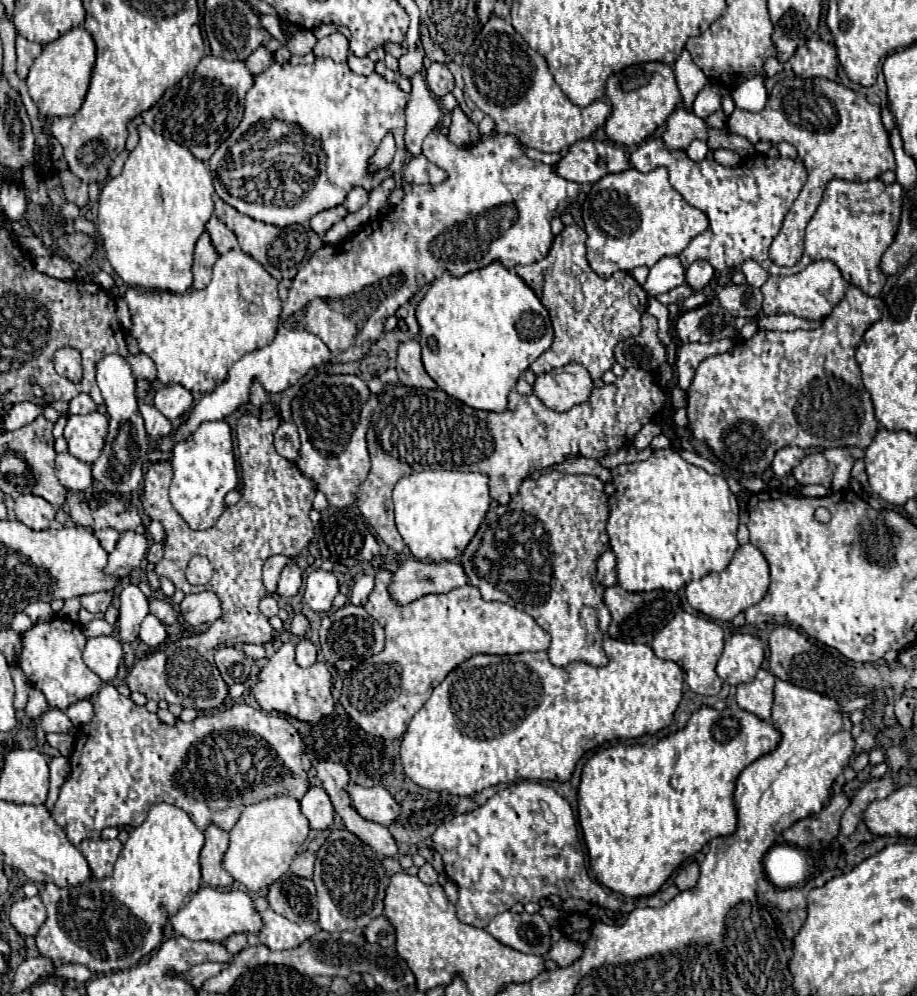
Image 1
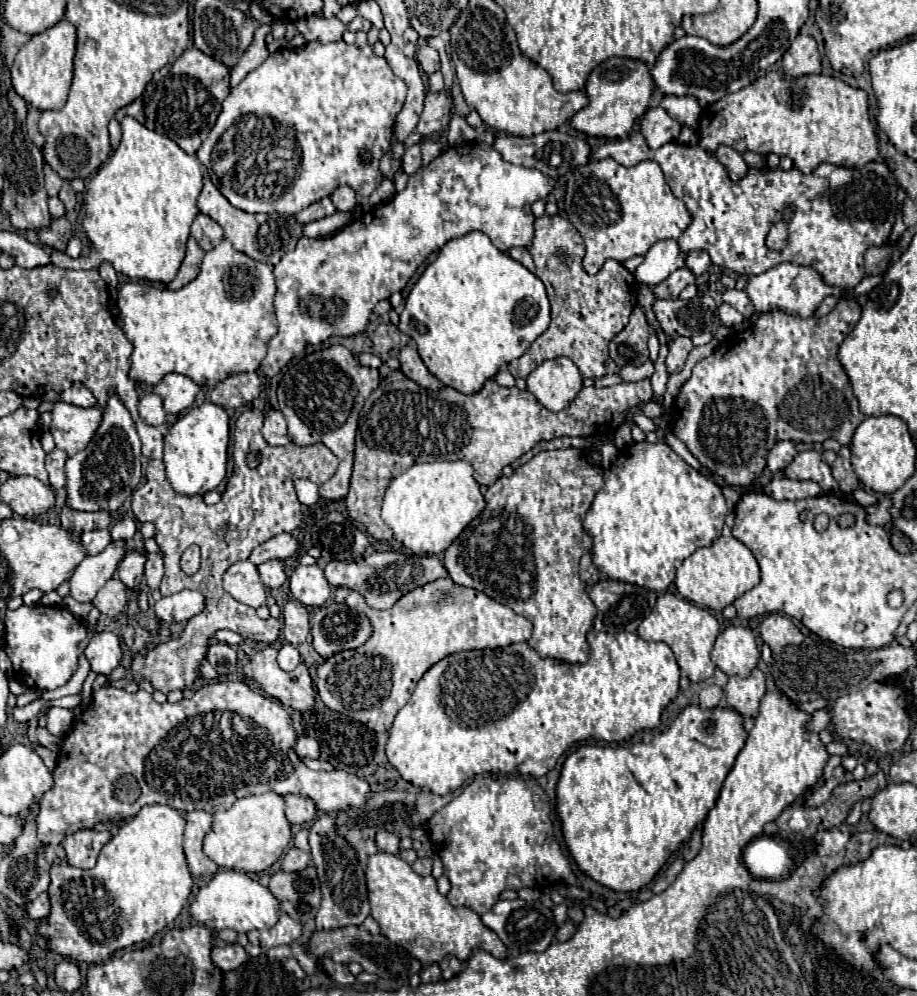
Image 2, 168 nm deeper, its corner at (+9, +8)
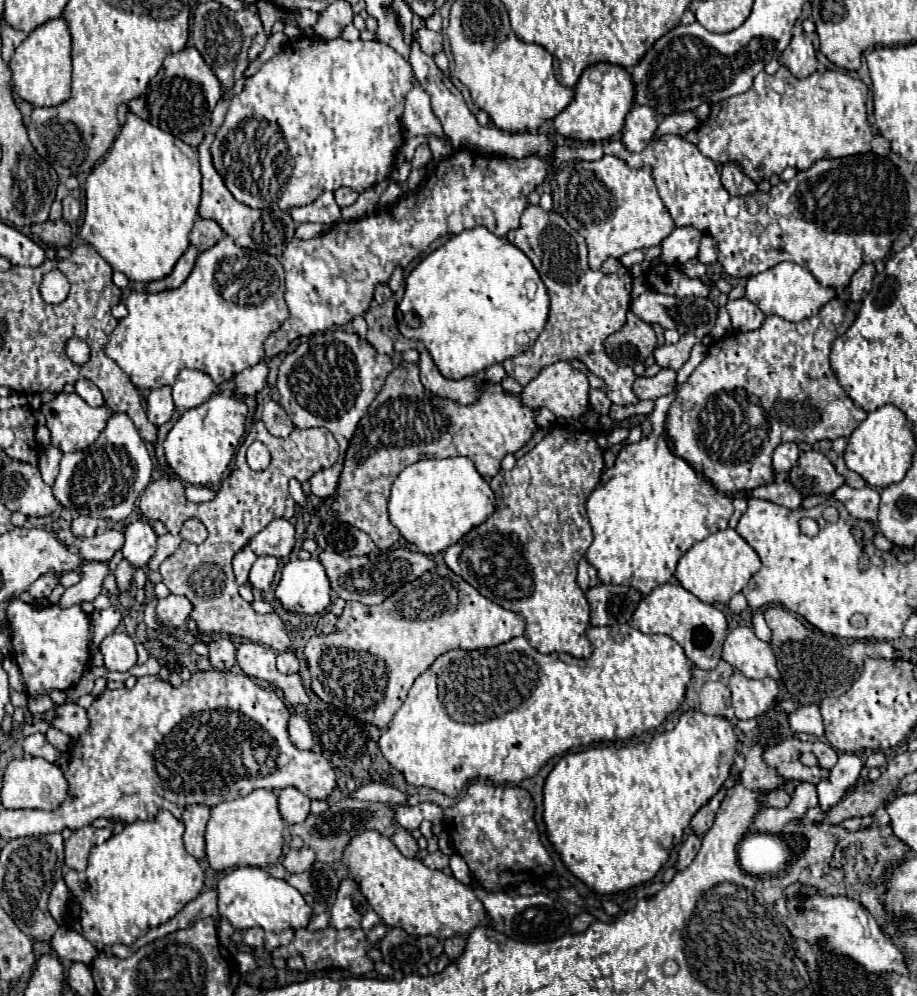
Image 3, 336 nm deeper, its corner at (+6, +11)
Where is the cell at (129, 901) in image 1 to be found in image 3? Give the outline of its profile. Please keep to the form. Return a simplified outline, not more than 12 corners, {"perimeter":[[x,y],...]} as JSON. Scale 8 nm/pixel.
{"perimeter":[[171,811],[67,869],[81,935],[131,945],[203,889]]}

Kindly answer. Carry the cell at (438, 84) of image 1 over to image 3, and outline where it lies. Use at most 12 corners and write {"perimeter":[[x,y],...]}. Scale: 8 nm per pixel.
{"perimeter":[[427,27],[417,31],[421,51],[437,55],[443,51],[441,33]]}

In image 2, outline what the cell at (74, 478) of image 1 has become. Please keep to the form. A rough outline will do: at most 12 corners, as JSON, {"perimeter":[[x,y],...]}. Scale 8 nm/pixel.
{"perimeter":[[62,450],[46,454],[48,482],[54,490],[64,488]]}

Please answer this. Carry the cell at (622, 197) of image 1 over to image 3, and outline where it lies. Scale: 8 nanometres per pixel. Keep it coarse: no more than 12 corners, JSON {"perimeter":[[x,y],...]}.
{"perimeter":[[605,155],[559,175],[589,267],[659,245],[675,221],[651,167]]}

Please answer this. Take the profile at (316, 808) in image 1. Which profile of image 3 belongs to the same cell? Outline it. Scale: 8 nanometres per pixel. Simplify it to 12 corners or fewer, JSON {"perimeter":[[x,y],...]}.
{"perimeter":[[297,789],[279,791],[279,811],[289,825],[303,823],[311,799]]}

